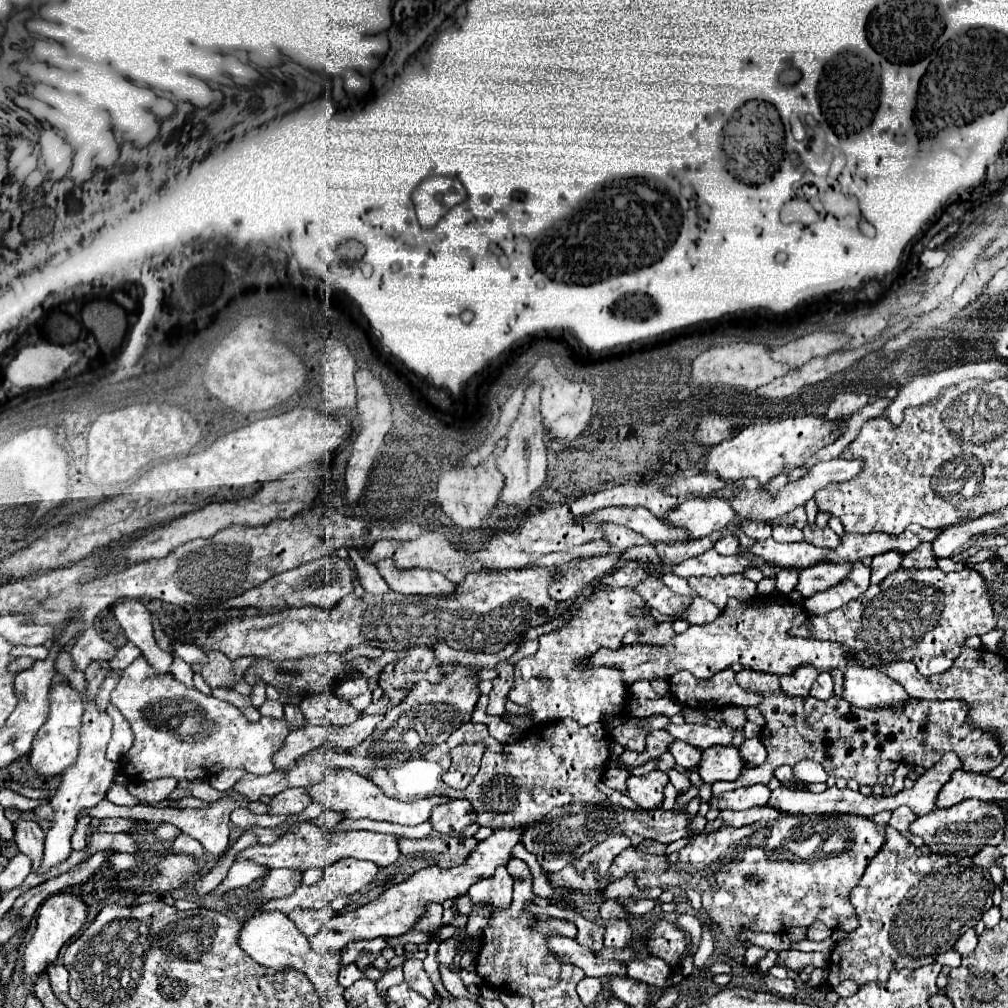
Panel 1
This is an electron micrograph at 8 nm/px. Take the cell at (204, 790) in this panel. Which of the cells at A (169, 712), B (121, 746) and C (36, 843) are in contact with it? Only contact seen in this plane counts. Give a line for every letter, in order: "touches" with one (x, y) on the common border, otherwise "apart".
A: touches (193, 780)
B: apart
C: apart

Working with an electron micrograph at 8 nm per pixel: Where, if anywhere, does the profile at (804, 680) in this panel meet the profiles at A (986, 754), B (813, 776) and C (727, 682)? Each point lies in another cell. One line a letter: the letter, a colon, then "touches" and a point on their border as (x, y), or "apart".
A: touches (789, 694)
B: apart
C: apart

